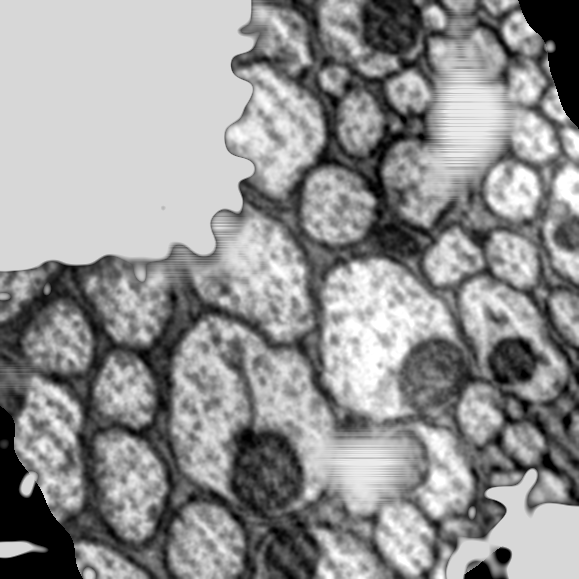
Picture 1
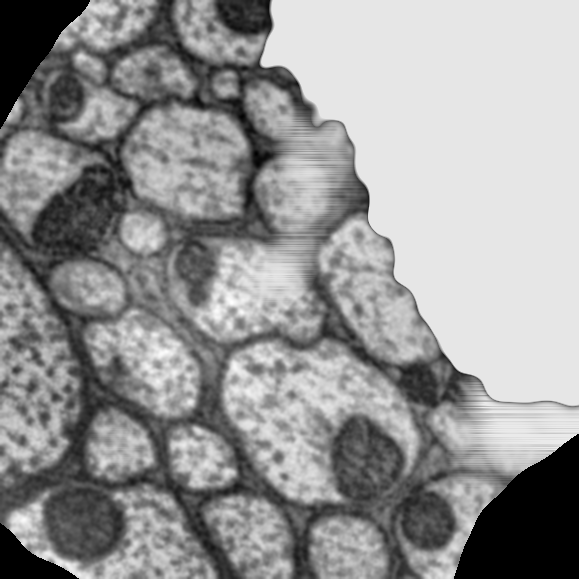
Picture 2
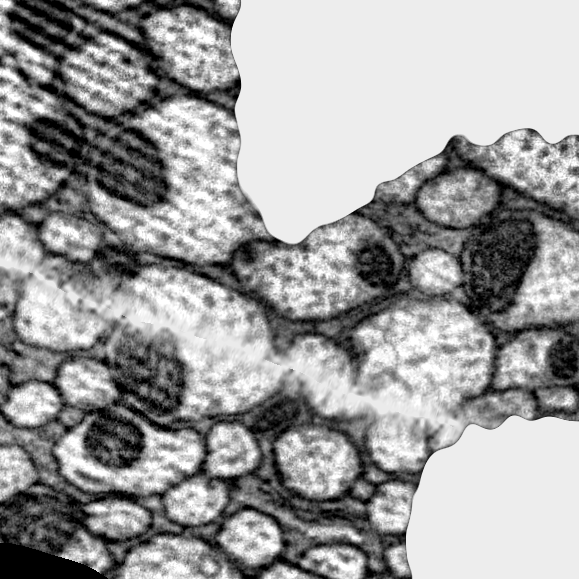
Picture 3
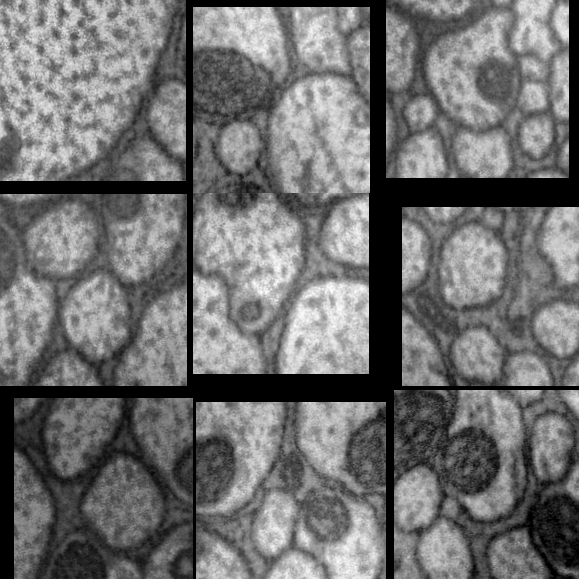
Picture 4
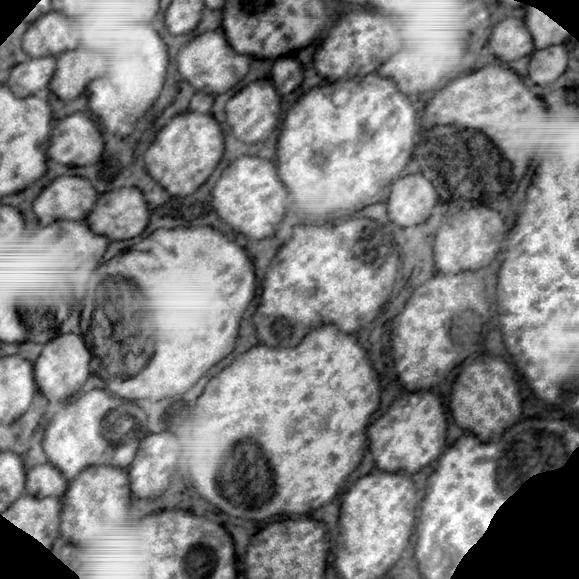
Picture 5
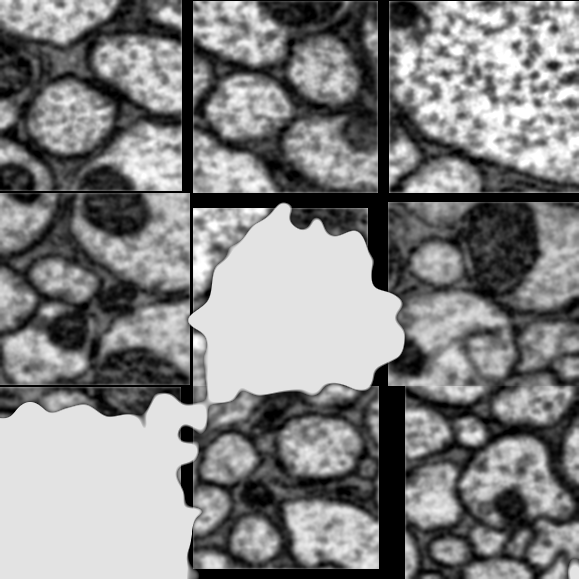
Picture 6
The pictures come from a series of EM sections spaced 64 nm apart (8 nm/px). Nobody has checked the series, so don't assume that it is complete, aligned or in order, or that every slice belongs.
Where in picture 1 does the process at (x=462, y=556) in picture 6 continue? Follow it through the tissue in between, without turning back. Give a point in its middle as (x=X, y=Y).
(x=444, y=54)

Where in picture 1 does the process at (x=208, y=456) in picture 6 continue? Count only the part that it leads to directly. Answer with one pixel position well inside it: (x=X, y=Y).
(x=452, y=258)

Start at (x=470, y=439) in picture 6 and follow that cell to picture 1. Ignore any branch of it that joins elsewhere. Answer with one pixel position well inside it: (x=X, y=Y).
(x=335, y=78)

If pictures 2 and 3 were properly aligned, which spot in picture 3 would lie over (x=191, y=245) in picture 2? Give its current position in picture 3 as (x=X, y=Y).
(x=388, y=281)

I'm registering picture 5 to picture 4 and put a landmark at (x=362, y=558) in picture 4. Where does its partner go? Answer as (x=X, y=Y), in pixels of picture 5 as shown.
(x=70, y=433)

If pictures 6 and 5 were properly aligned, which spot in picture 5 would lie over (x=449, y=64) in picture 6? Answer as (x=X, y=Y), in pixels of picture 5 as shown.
(x=562, y=315)

